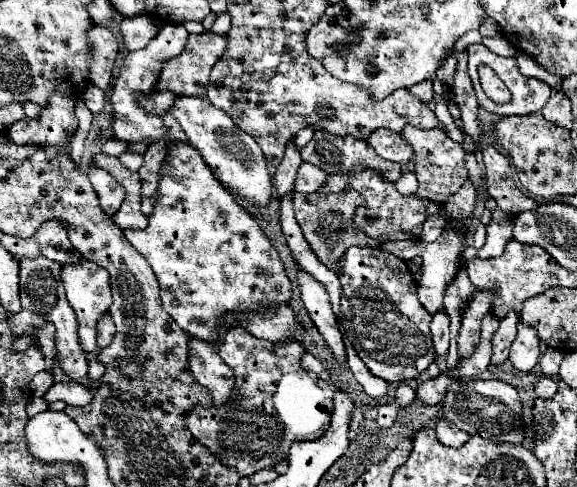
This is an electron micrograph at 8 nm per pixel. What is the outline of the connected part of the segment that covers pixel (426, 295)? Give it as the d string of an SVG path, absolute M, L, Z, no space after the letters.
M446 224L444 232L438 236L436 242L428 244L424 240L408 240L408 242L382 242L380 248L384 252L394 254L396 257L409 261L412 257L422 256L422 278L418 282L418 300L420 304L430 312L430 314L436 314L440 308L442 308L442 298L444 298L444 290L446 286L456 278L458 270L464 268L466 260L464 260L464 236L468 234L470 230L470 224Z

